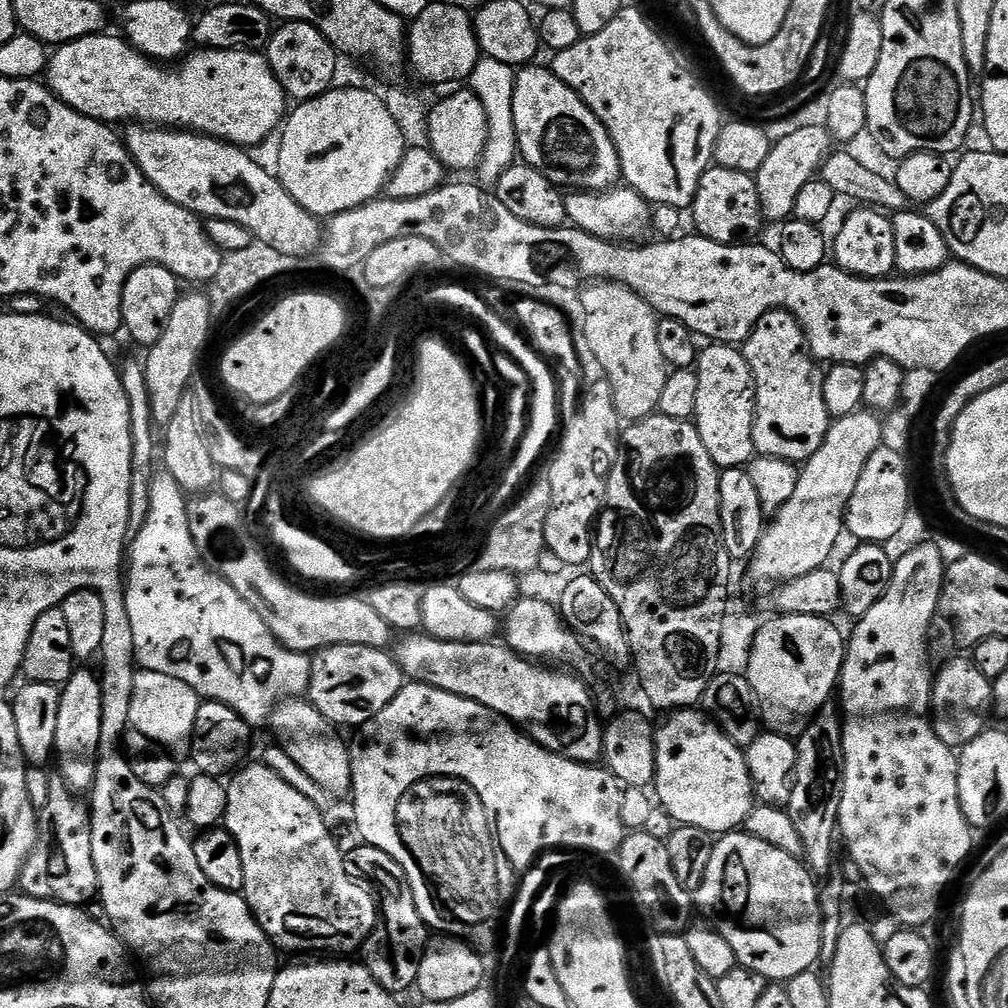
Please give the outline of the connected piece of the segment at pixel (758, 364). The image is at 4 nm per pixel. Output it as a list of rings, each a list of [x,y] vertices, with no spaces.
[[[783,310],[762,314],[742,345],[756,383],[754,446],[762,456],[806,462],[822,446],[830,417],[822,398],[821,369],[806,347],[804,332],[795,316]]]

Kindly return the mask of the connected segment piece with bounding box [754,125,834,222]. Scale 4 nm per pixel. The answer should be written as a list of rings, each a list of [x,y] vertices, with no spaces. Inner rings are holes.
[[[806,125],[787,134],[781,141],[773,143],[770,154],[766,154],[766,162],[762,162],[760,169],[754,173],[760,208],[769,221],[783,222],[792,216],[794,202],[798,199],[802,186],[817,179],[828,153],[833,151],[833,148],[832,133],[827,127],[818,125]]]

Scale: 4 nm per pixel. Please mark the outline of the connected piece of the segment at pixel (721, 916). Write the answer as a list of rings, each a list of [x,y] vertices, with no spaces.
[[[737,830],[721,835],[714,843],[714,854],[710,854],[710,866],[706,869],[706,878],[702,882],[702,886],[694,893],[695,903],[709,916],[711,923],[716,931],[722,934],[722,938],[726,938],[726,942],[730,942],[730,950],[734,950],[736,955],[736,963],[746,970],[754,970],[754,974],[762,974],[769,982],[787,982],[793,980],[798,974],[803,972],[811,972],[817,967],[820,959],[820,947],[822,946],[822,922],[820,921],[820,893],[818,891],[817,881],[811,872],[797,857],[780,850],[777,846],[763,841],[762,838],[752,836],[745,830]]]

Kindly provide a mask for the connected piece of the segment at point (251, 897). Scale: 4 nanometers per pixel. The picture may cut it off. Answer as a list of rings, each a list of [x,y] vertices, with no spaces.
[[[257,762],[245,763],[227,781],[228,801],[226,802],[226,814],[222,821],[223,827],[228,829],[229,834],[238,842],[238,850],[242,854],[242,870],[244,871],[244,891],[242,893],[248,902],[248,909],[255,916],[256,920],[262,926],[262,930],[272,941],[273,945],[279,946],[281,949],[293,948],[296,952],[316,952],[312,954],[352,954],[359,949],[371,937],[372,932],[378,923],[378,901],[371,891],[359,880],[350,878],[350,874],[346,874],[346,866],[344,865],[345,853],[340,852],[340,844],[332,837],[332,832],[328,829],[325,813],[321,812],[318,806],[314,804],[304,794],[300,793],[294,786],[288,784],[285,778],[282,778],[268,764]]]

